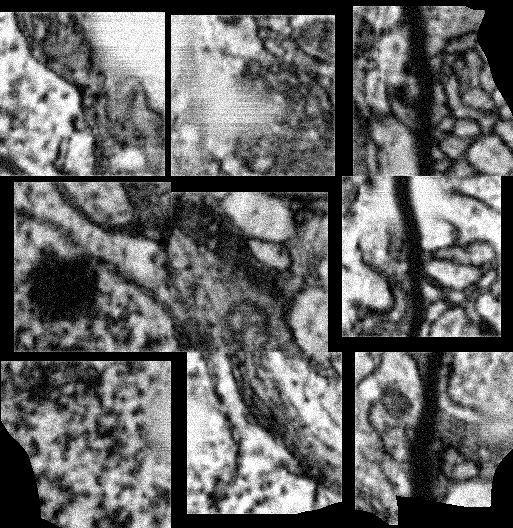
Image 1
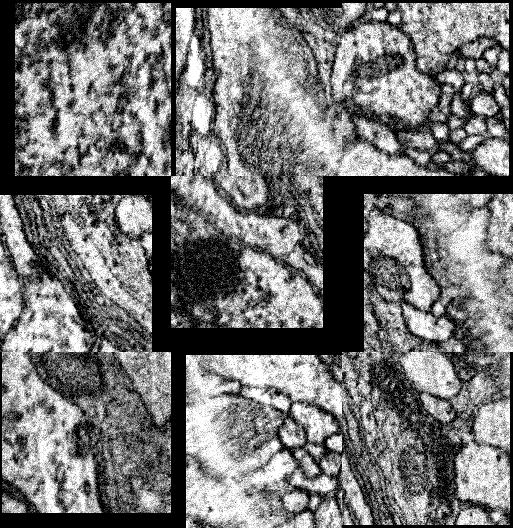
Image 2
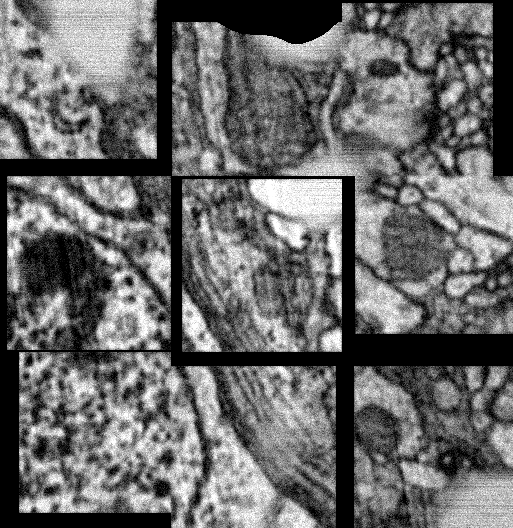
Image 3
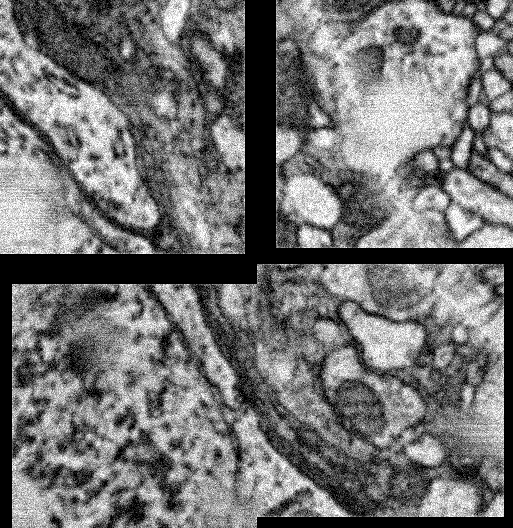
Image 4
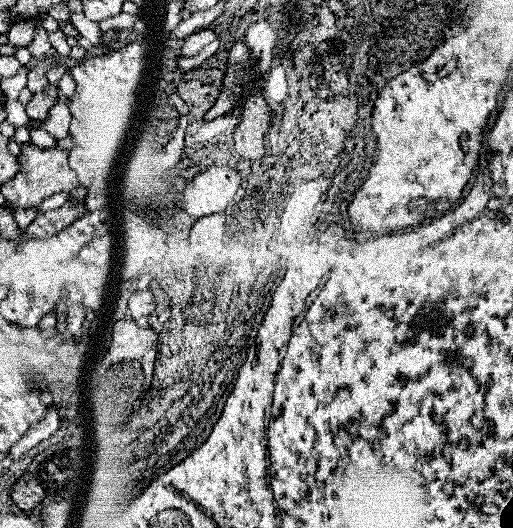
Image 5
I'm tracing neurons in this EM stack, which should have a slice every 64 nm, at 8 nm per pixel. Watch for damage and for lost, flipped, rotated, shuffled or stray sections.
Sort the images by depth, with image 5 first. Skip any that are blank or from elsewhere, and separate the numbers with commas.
5, 4, 3, 2, 1

